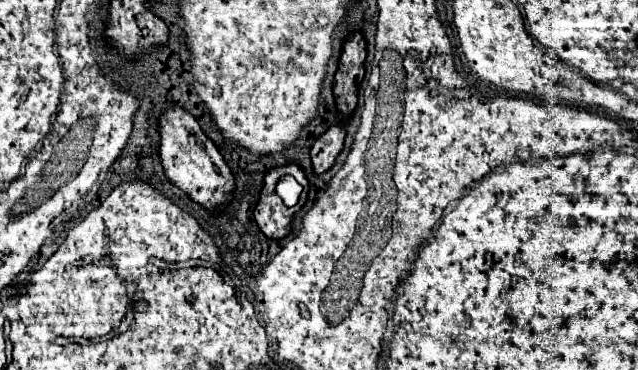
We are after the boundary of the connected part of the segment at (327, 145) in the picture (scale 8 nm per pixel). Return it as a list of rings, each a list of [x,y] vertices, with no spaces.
[[[342,125],[330,127],[322,137],[316,139],[316,143],[312,145],[312,151],[310,151],[312,167],[314,167],[316,175],[326,173],[334,165],[338,153],[342,151],[342,145],[344,145],[344,127]]]

